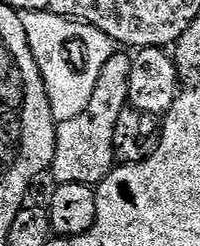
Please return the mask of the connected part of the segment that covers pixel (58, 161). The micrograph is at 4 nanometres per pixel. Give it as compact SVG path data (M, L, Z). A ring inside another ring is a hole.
M116 52L109 60L105 60L105 68L101 68L101 76L97 76L97 88L93 88L93 96L81 116L73 116L73 120L65 120L55 127L55 151L49 171L58 184L85 184L98 187L115 169L117 163L113 152L113 128L117 128L117 116L129 104L129 74L132 55L127 52Z

